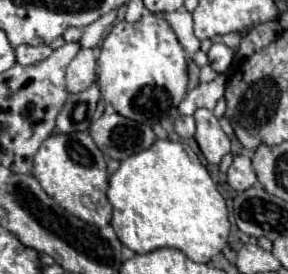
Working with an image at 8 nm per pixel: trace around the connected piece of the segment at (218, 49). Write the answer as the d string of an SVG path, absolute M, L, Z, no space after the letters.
M215 42L215 44L211 46L211 50L207 52L207 56L209 56L211 68L213 68L217 74L223 74L223 72L227 72L227 68L229 68L229 64L231 64L231 60L233 60L233 50L227 48L223 42Z

